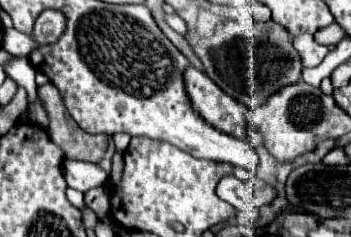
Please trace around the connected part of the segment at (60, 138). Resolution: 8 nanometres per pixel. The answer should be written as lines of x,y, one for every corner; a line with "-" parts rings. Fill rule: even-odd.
52,83
37,87
37,95
50,117
48,133
50,139
64,151
70,159
82,159
90,163
100,163
106,153
108,137
106,135
90,135
78,127
78,123
66,111
58,89

